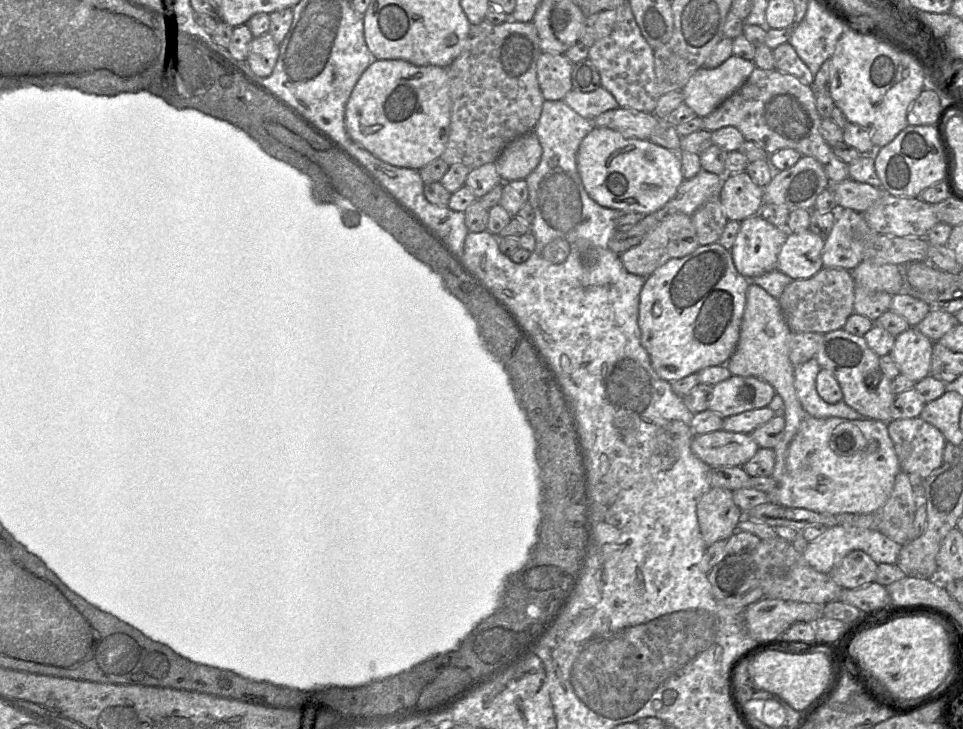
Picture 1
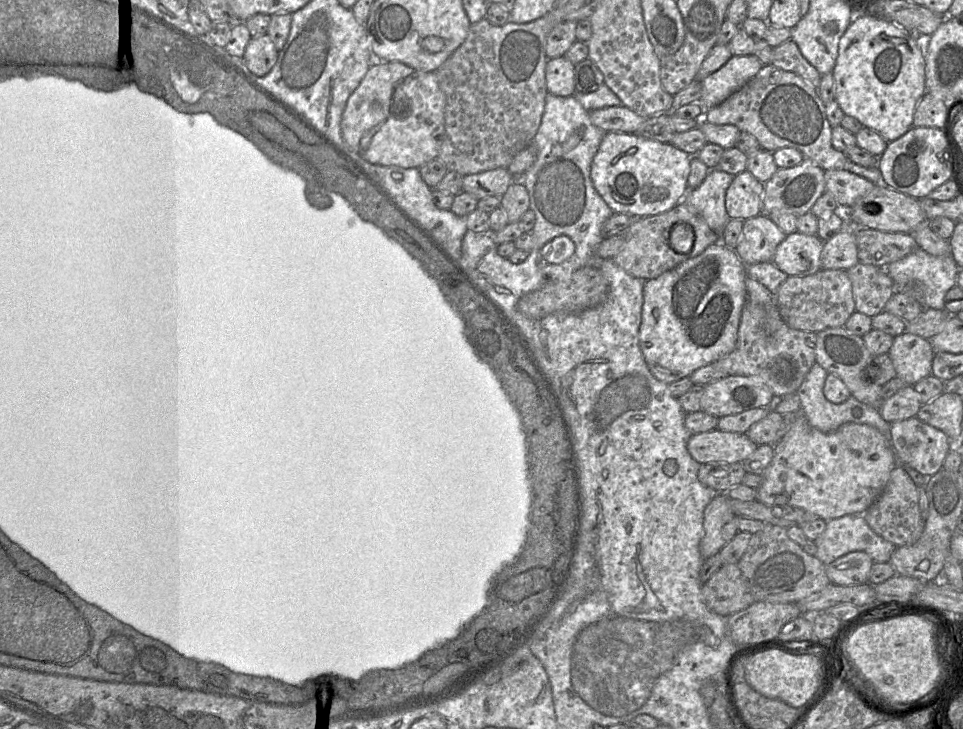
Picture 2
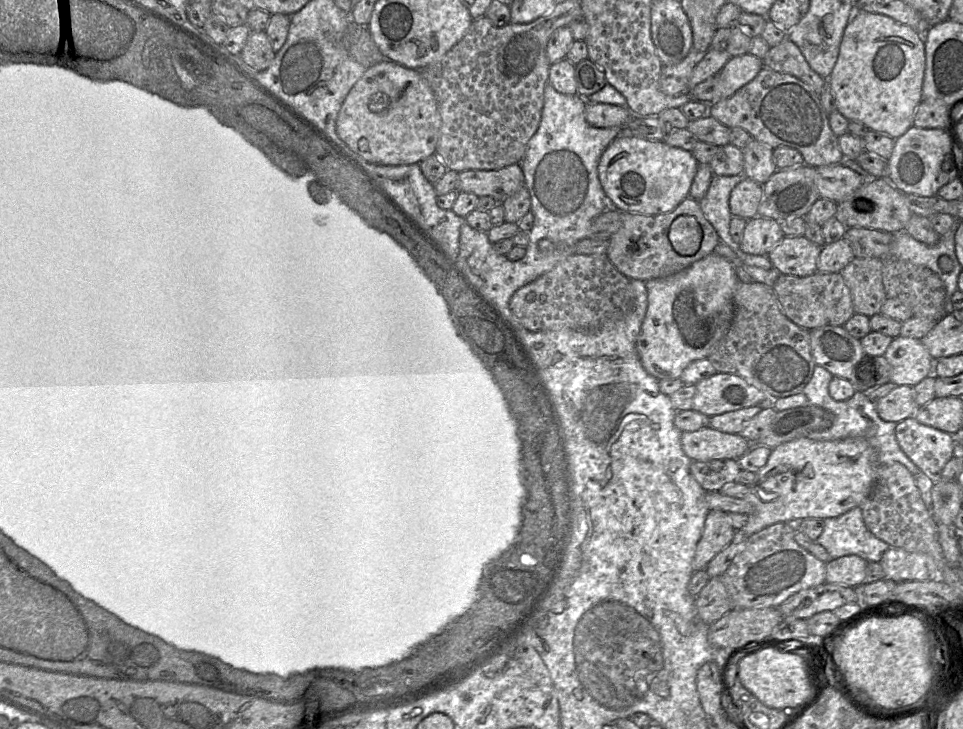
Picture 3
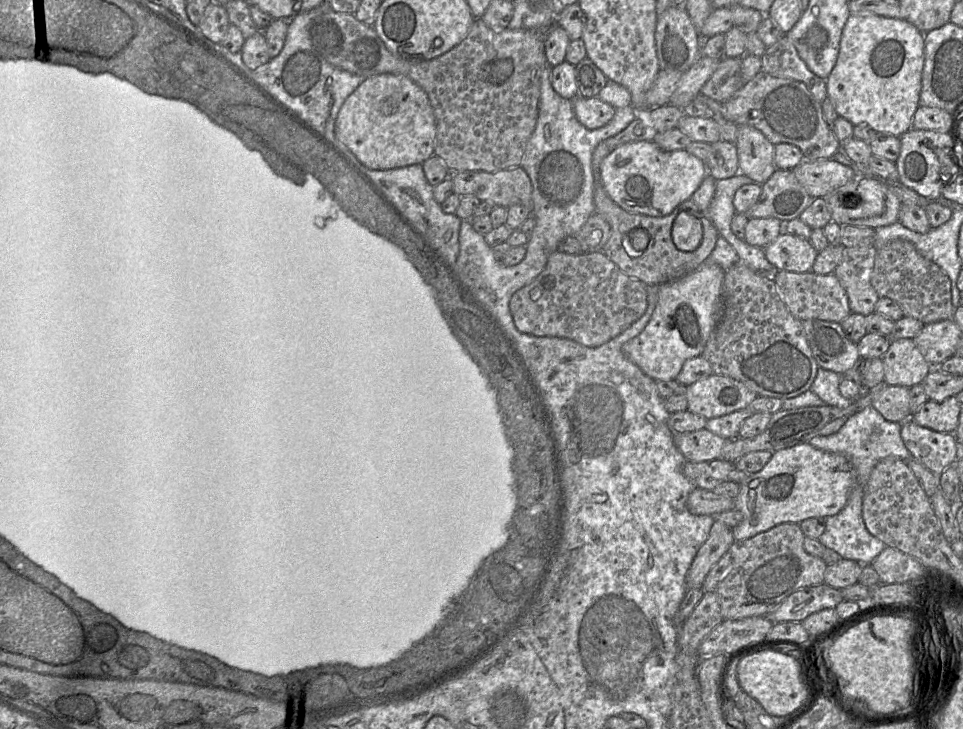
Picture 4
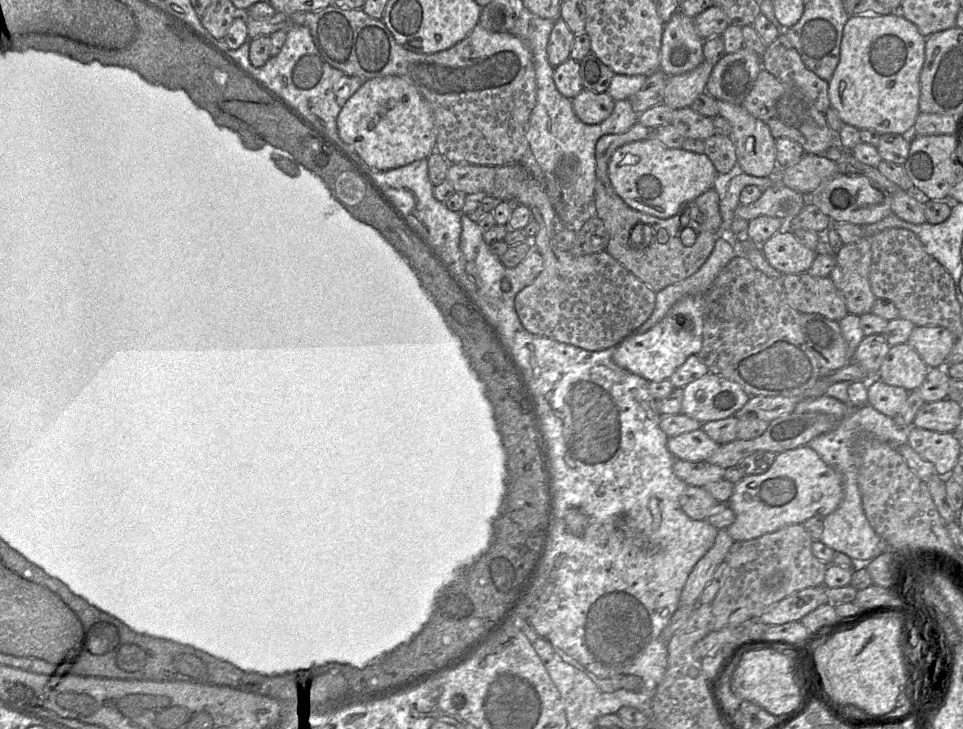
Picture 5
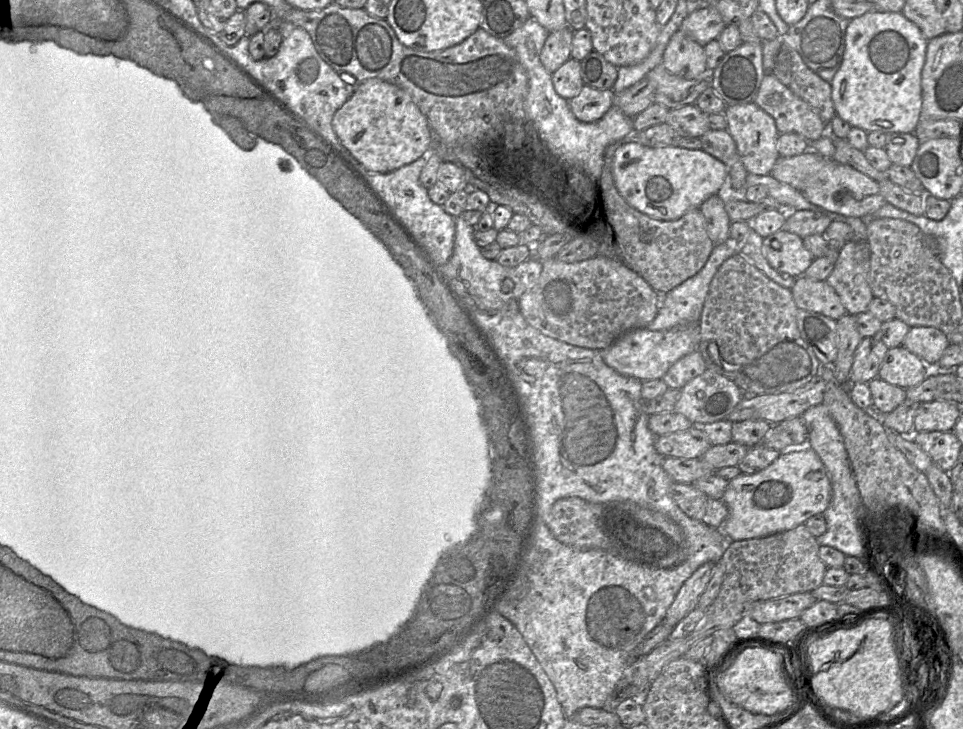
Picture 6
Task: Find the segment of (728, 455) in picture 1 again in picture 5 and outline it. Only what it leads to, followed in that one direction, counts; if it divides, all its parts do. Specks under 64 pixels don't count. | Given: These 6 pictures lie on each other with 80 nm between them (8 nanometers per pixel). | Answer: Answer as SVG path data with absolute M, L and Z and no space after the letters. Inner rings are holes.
M701 428L669 437L667 447L675 459L690 462L707 461L719 448Z

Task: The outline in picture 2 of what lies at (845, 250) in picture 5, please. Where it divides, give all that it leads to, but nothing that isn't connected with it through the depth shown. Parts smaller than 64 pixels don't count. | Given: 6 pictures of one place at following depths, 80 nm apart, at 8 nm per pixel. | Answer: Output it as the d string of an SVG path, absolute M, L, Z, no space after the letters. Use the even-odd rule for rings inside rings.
M859 262L848 269L847 274L852 284L855 311L869 317L874 317L883 312L886 303L895 293L895 282L887 275L887 268Z

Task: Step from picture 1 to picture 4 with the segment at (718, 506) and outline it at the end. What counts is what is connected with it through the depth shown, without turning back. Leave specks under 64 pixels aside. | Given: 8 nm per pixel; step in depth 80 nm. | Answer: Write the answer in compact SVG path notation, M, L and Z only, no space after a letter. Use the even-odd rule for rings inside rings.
M715 519L707 540L698 550L686 575L687 590L702 588L711 568L729 551L734 542L732 529Z

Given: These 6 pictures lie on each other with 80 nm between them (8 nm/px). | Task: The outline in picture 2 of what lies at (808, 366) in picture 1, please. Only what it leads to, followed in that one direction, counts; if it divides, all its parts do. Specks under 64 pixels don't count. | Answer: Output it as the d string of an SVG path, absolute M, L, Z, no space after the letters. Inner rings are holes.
M815 362L796 392L800 398L801 411L806 416L809 424L824 433L835 431L845 423L867 424L878 429L890 441L891 423L881 417L879 408L868 406L853 396L840 404L834 404L826 399L823 387L827 375L828 372Z

